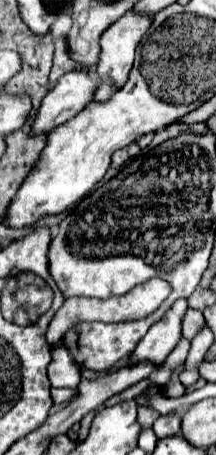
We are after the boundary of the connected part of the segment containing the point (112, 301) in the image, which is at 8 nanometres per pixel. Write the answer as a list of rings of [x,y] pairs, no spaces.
[[[154,278],[148,280],[144,284],[138,284],[134,290],[130,290],[124,296],[114,296],[108,300],[94,300],[94,298],[66,298],[66,302],[62,304],[62,308],[54,314],[48,332],[46,332],[46,340],[54,346],[62,340],[62,334],[66,334],[68,328],[72,328],[78,322],[122,322],[122,320],[138,320],[144,318],[146,314],[152,314],[171,292],[171,286],[168,282],[164,282],[162,278]]]

